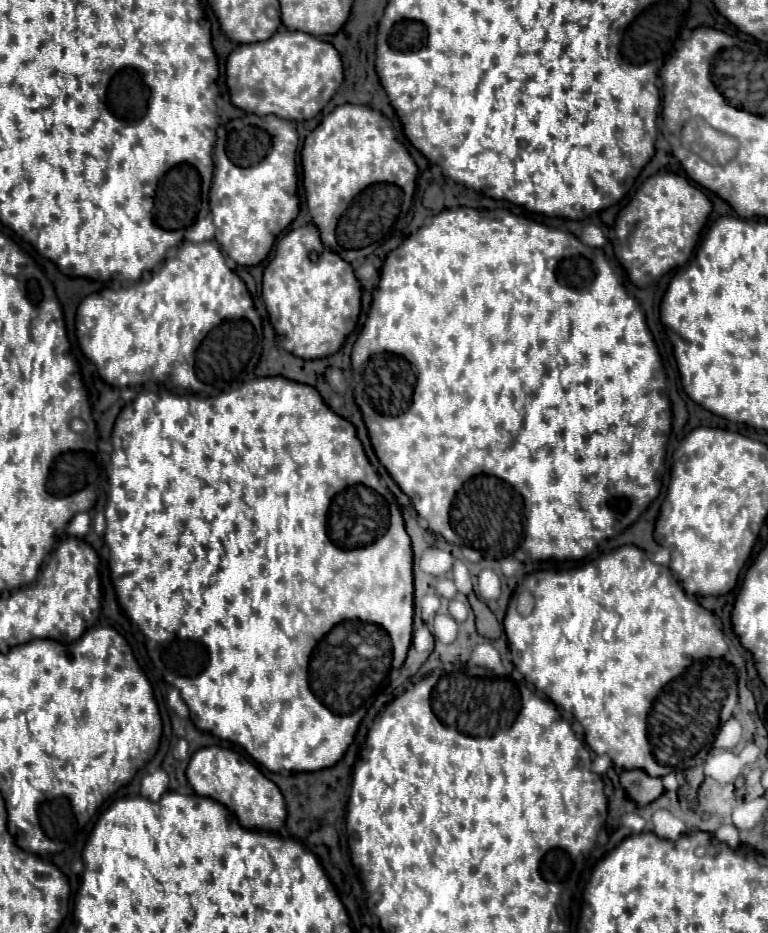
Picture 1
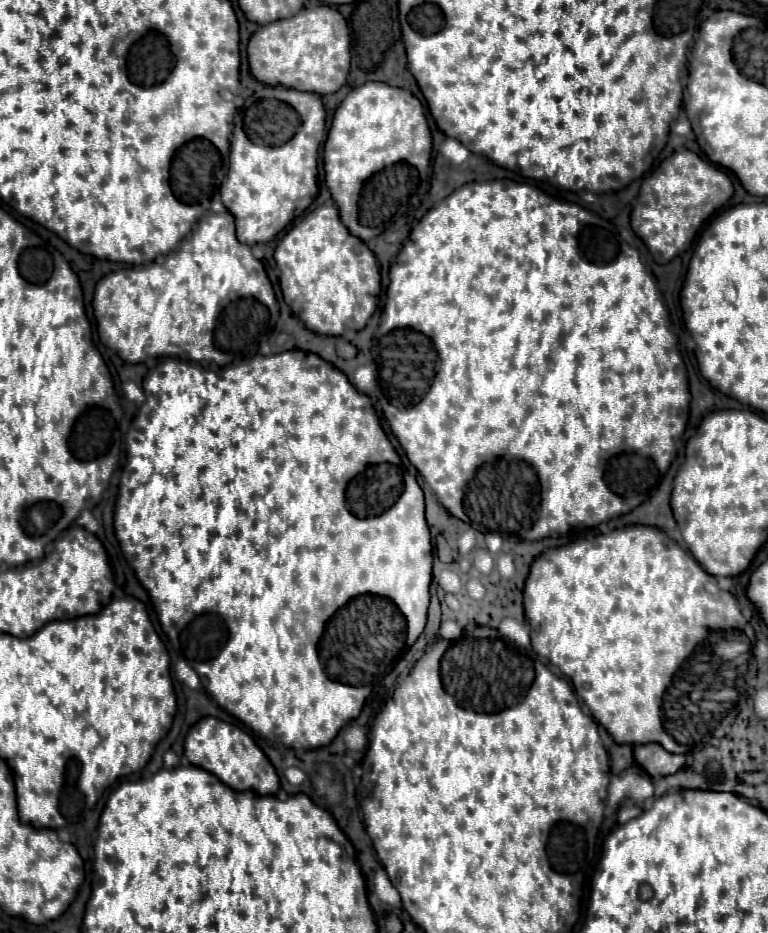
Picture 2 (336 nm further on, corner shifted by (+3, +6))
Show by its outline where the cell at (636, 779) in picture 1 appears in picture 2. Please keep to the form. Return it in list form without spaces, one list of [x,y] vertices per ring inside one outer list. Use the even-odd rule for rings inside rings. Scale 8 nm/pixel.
[[[649,742],[633,748],[635,760],[647,770],[649,776],[669,776],[675,774],[685,764],[685,754],[669,754],[661,744]]]

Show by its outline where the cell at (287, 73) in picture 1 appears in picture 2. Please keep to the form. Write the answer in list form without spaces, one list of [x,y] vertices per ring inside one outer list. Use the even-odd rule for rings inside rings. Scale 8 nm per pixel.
[[[327,4],[303,8],[291,18],[261,26],[247,44],[251,74],[269,86],[283,84],[315,94],[337,92],[349,74],[351,38],[343,14]]]

